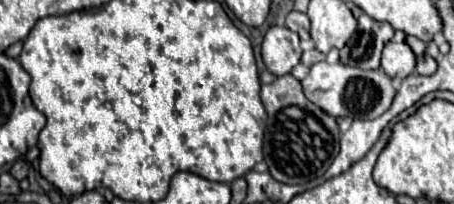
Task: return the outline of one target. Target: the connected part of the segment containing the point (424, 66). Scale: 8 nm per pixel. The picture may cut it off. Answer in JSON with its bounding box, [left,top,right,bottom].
[417,53,437,75]

